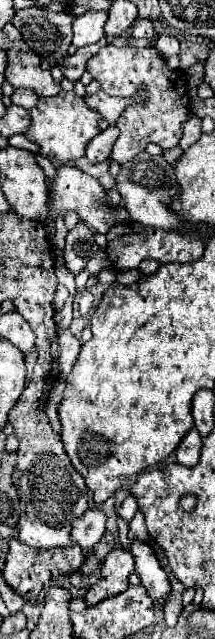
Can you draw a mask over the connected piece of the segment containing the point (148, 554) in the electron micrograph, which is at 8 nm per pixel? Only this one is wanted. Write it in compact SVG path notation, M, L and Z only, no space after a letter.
M133 541L131 553L135 557L135 573L139 575L141 585L147 589L149 597L153 597L155 601L167 601L171 595L171 583L153 549L141 541Z

